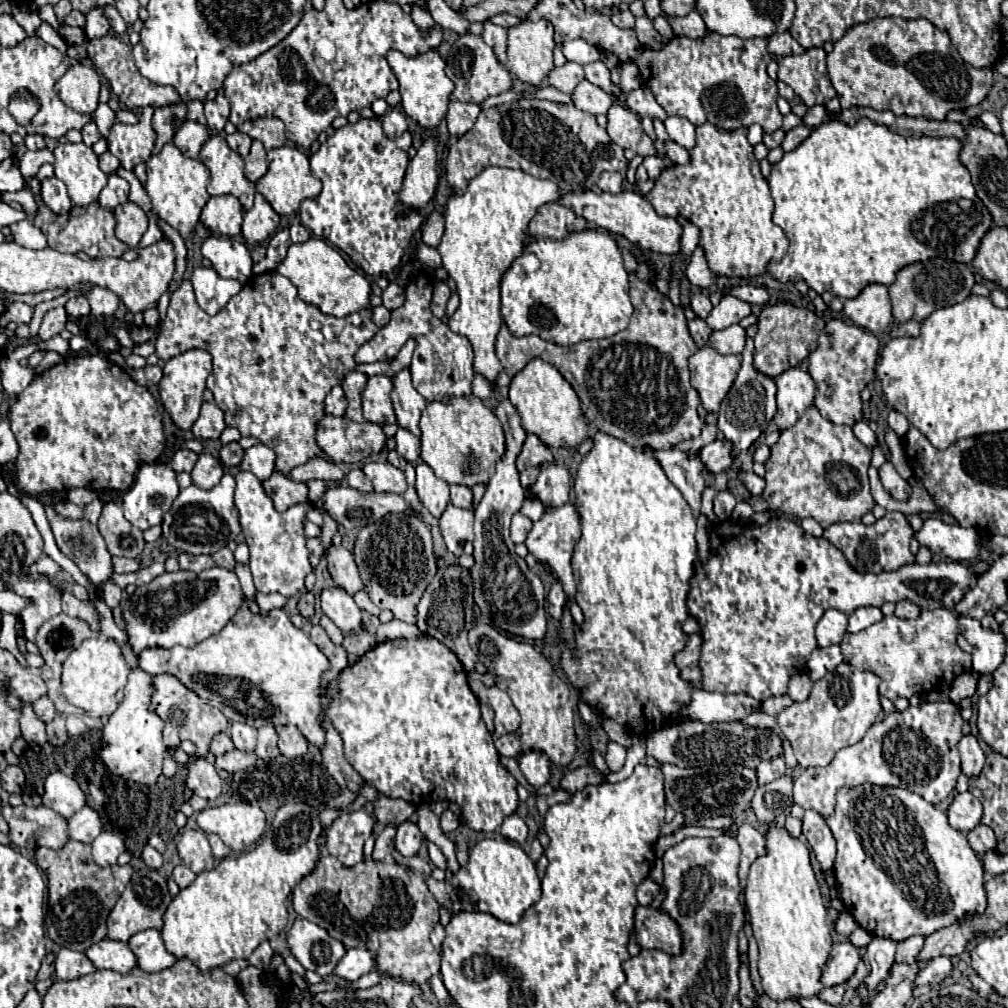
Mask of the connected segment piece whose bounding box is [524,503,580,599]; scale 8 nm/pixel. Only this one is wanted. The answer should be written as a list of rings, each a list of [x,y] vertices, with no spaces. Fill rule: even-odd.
[[[566,503],[562,507],[554,507],[552,511],[544,513],[538,521],[532,523],[532,529],[526,537],[526,547],[528,551],[538,559],[546,561],[552,565],[552,569],[558,575],[558,581],[564,585],[564,593],[568,595],[568,599],[574,599],[576,593],[576,585],[574,585],[574,577],[572,577],[572,553],[576,547],[576,541],[580,539],[580,515],[578,515],[578,507],[572,503]]]

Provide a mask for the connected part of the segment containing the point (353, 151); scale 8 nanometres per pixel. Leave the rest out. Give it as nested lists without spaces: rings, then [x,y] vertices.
[[[360,119],[354,125],[344,125],[336,129],[334,135],[310,157],[312,175],[322,181],[322,191],[314,199],[306,199],[300,205],[300,219],[306,229],[312,231],[314,237],[328,241],[346,253],[356,267],[360,267],[366,275],[388,275],[400,267],[402,255],[412,243],[414,233],[422,227],[422,217],[418,211],[410,211],[400,201],[400,189],[404,181],[404,173],[408,167],[408,149],[412,145],[412,137],[406,131],[396,141],[390,141],[382,133],[382,123],[378,119]]]

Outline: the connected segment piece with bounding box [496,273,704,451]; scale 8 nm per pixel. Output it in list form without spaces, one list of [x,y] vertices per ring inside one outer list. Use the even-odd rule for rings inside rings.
[[[634,273],[630,275],[630,301],[634,313],[630,317],[630,325],[624,331],[604,339],[582,341],[572,347],[562,347],[556,343],[542,341],[538,335],[514,337],[508,331],[508,327],[502,323],[502,329],[496,339],[496,355],[504,365],[508,377],[514,377],[518,371],[522,371],[534,357],[540,357],[550,365],[554,365],[578,393],[586,423],[590,427],[604,431],[616,439],[622,439],[634,447],[648,445],[654,451],[672,449],[680,441],[698,437],[704,425],[696,413],[700,397],[696,389],[690,385],[690,371],[688,371],[688,357],[694,355],[698,347],[688,333],[684,311],[674,307],[670,299],[664,297],[658,289],[650,287],[650,283],[642,283]]]

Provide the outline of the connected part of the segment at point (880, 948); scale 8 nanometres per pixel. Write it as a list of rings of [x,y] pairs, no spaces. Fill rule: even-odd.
[[[874,937],[872,943],[866,947],[868,949],[868,959],[870,959],[870,975],[864,979],[864,987],[876,987],[886,975],[890,965],[894,963],[896,955],[896,943],[884,937]]]

